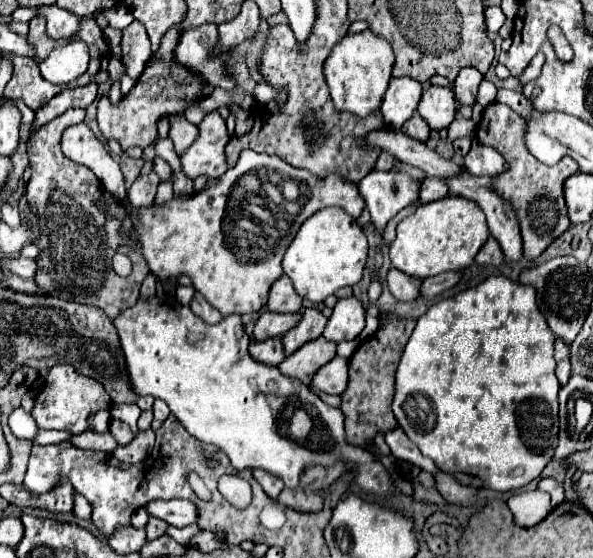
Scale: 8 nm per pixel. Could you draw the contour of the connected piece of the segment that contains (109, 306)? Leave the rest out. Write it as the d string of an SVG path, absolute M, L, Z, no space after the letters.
M68 109L58 119L42 125L40 129L28 133L28 165L32 169L32 177L26 187L26 197L30 203L38 207L42 235L36 247L40 249L38 257L38 275L36 283L54 297L88 303L100 307L110 319L132 307L140 297L140 285L144 277L150 273L146 261L140 251L124 249L124 253L132 259L132 275L122 279L112 269L114 251L106 247L106 231L104 217L106 213L98 211L96 201L104 197L104 189L98 177L88 169L70 159L66 159L60 151L60 137L66 127L82 123L86 117L86 109Z

